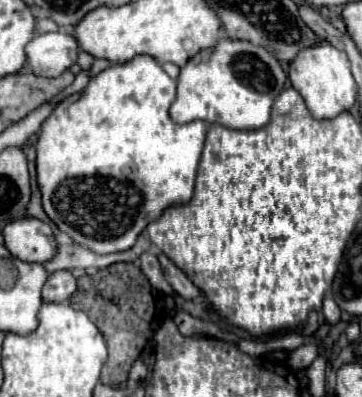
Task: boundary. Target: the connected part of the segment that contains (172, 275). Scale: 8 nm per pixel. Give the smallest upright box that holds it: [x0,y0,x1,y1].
[157,253,201,299]

